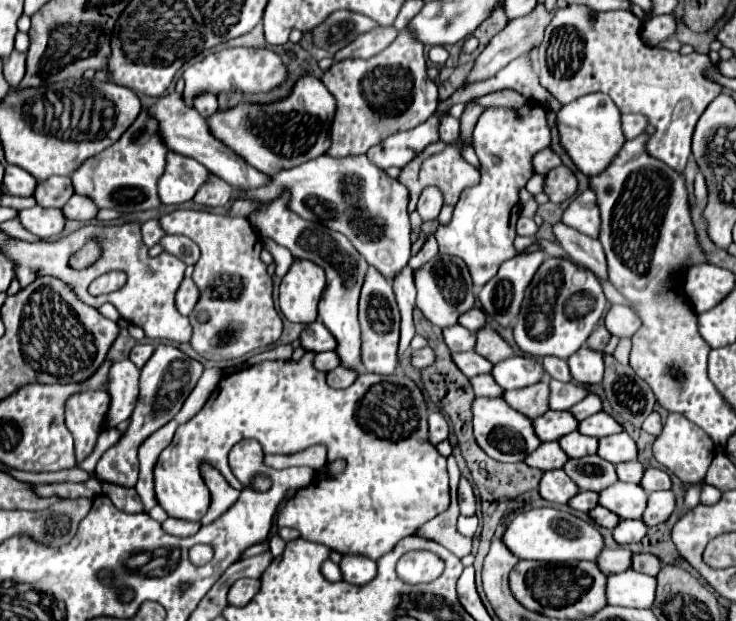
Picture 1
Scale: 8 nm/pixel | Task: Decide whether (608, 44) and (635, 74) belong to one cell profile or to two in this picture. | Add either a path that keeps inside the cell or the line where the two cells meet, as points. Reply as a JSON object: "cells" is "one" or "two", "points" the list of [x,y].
{"cells":"one","points":[[627,77]]}

